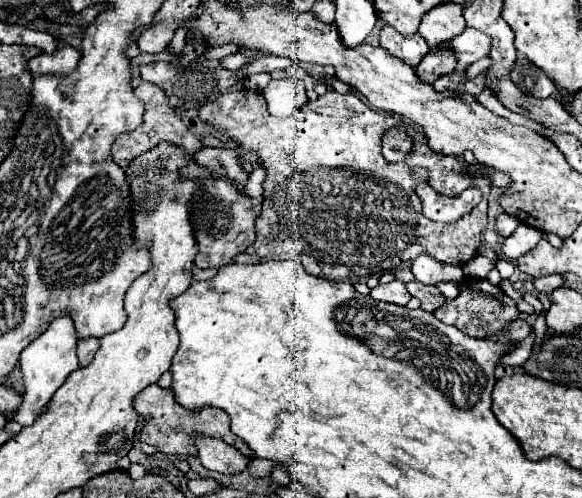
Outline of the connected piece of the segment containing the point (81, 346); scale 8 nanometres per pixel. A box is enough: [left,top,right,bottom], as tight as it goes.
[78,338,100,366]

